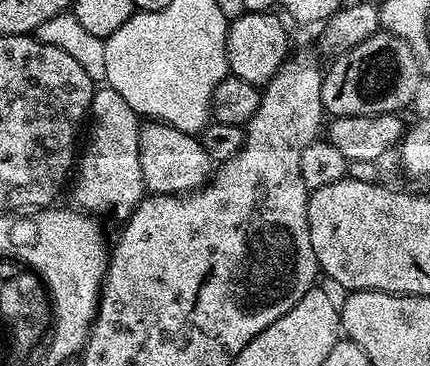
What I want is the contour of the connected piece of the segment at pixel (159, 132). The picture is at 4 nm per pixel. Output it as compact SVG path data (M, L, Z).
M155 121L149 122L140 132L140 160L144 186L154 195L192 193L204 187L214 171L208 150L195 134Z

